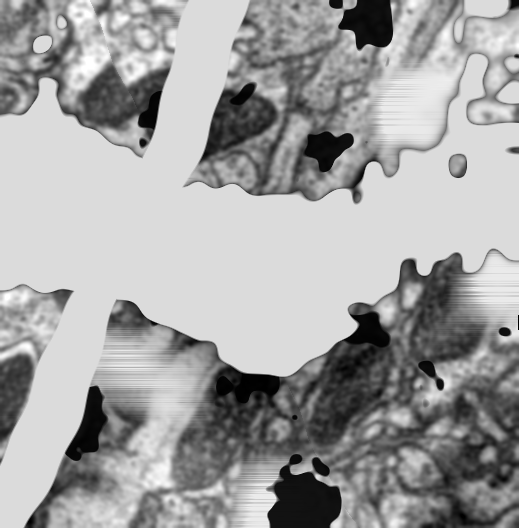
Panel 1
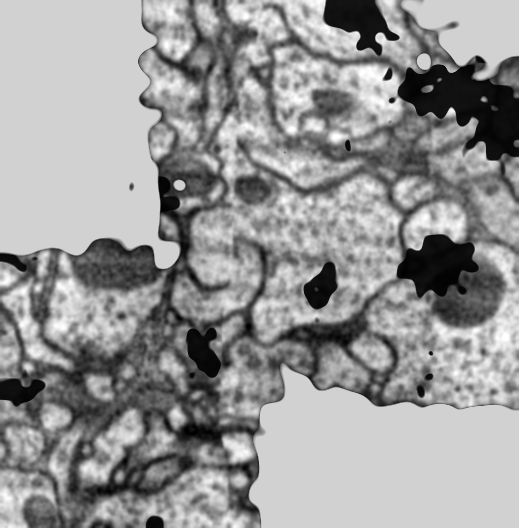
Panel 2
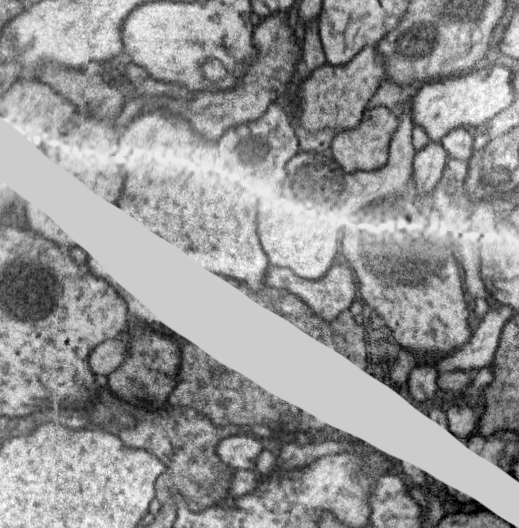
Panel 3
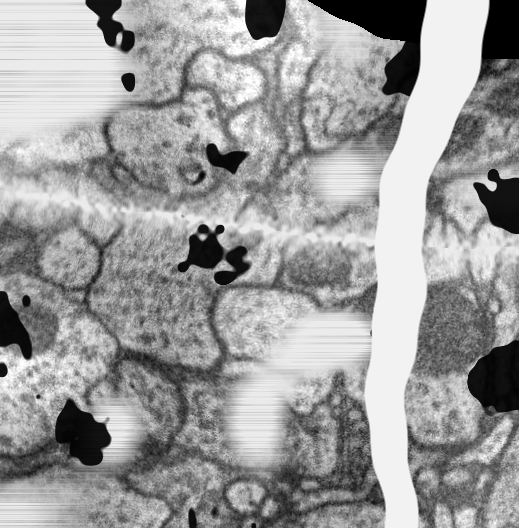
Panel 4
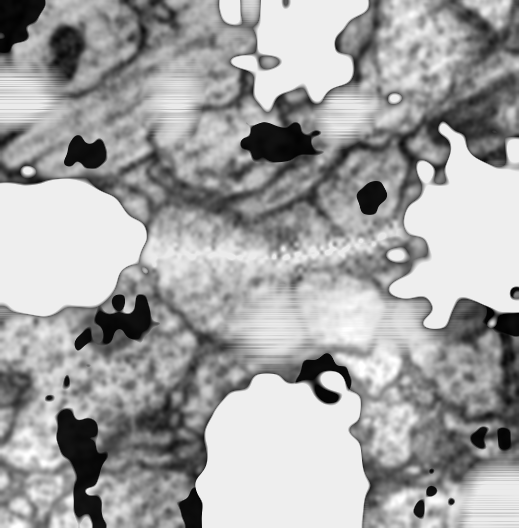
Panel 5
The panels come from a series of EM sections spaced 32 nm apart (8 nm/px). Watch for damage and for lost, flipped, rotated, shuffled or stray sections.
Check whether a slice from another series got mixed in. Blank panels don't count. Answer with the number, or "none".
1

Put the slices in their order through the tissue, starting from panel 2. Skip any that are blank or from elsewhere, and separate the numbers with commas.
2, 3, 4, 5

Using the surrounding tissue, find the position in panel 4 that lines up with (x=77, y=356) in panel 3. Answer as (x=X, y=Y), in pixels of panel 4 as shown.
(x=76, y=392)

